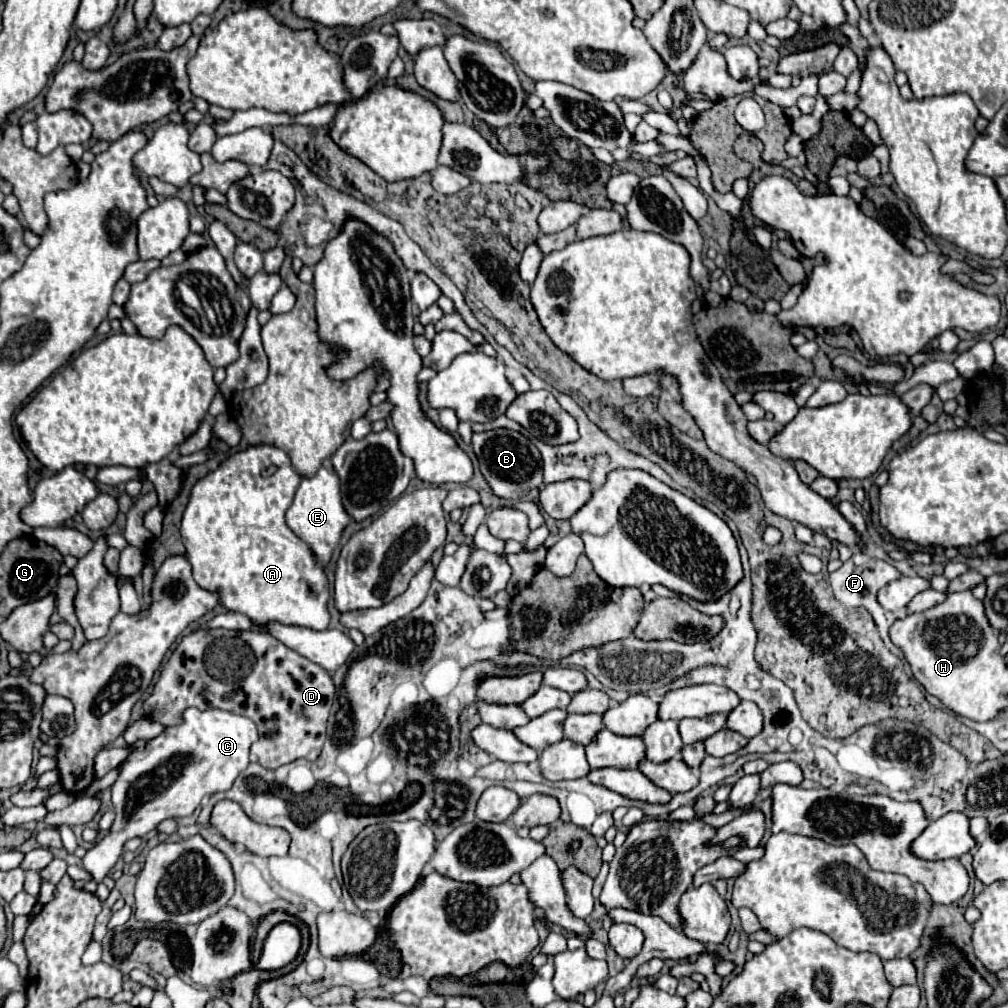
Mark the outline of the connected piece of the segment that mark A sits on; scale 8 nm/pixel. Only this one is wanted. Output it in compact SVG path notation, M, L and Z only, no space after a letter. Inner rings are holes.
M260 444L244 452L236 452L222 462L218 470L210 472L192 488L190 502L182 516L180 534L196 584L208 592L220 594L220 604L226 610L242 612L258 624L274 620L280 624L326 630L330 624L326 572L312 548L302 542L284 520L300 478L302 476L294 470L288 454L276 446ZM270 466L276 466L276 472L272 476L262 476L262 470Z

